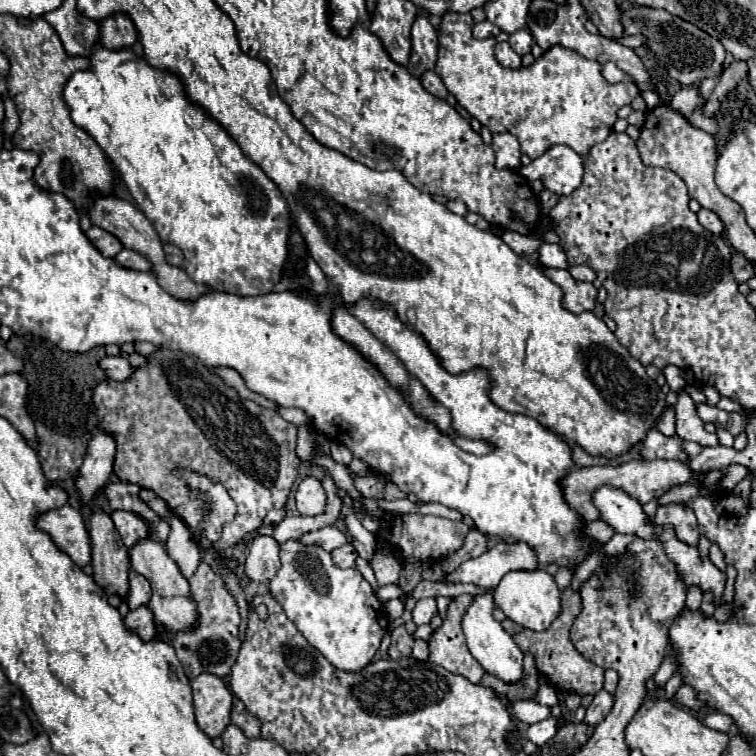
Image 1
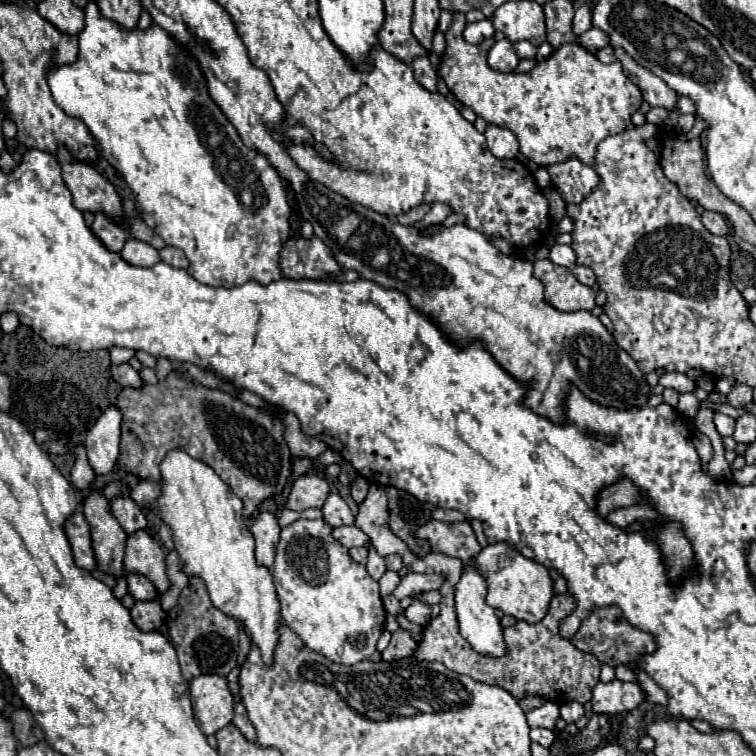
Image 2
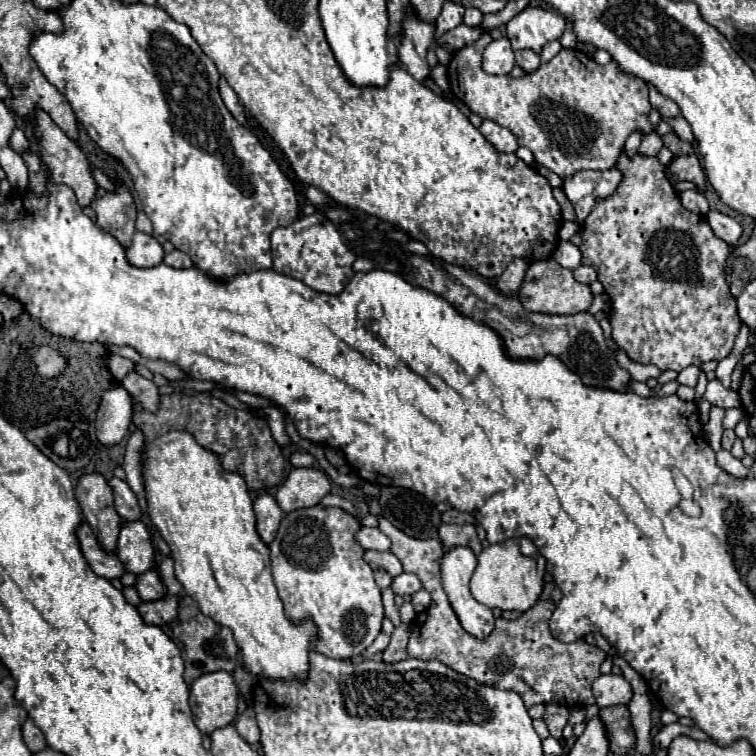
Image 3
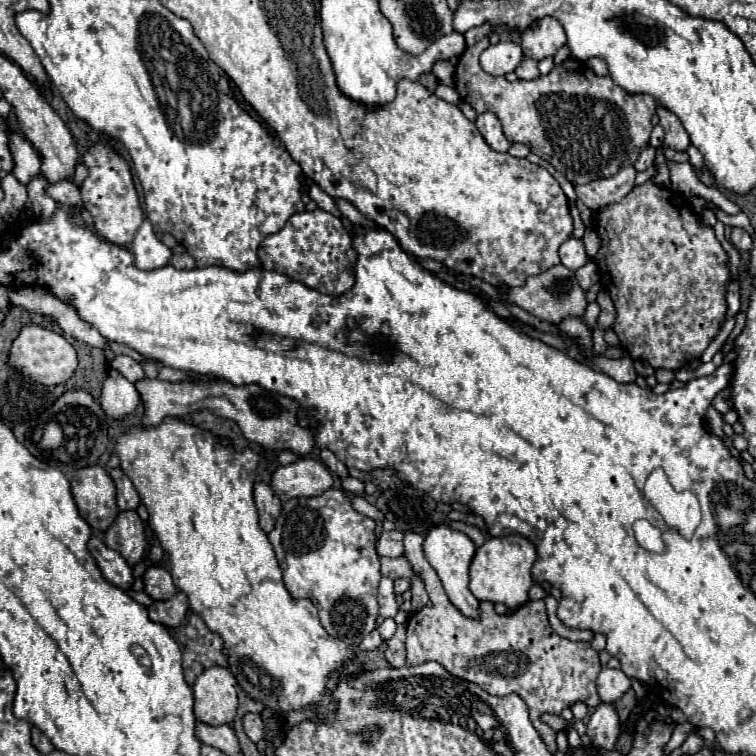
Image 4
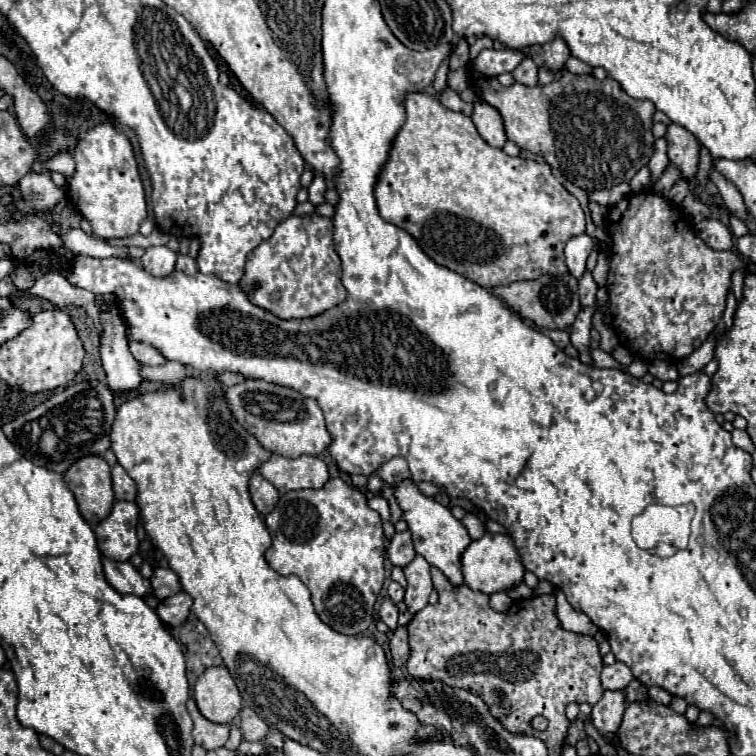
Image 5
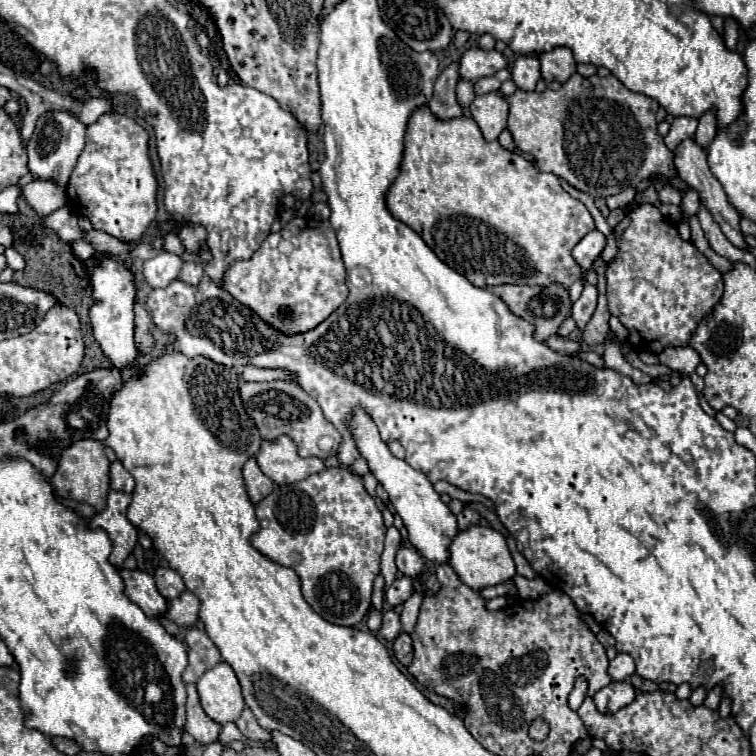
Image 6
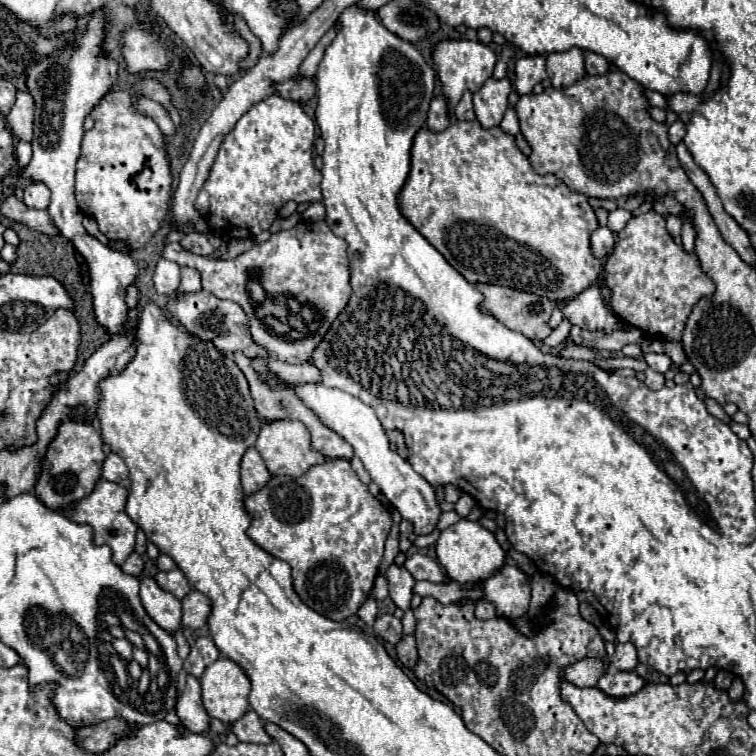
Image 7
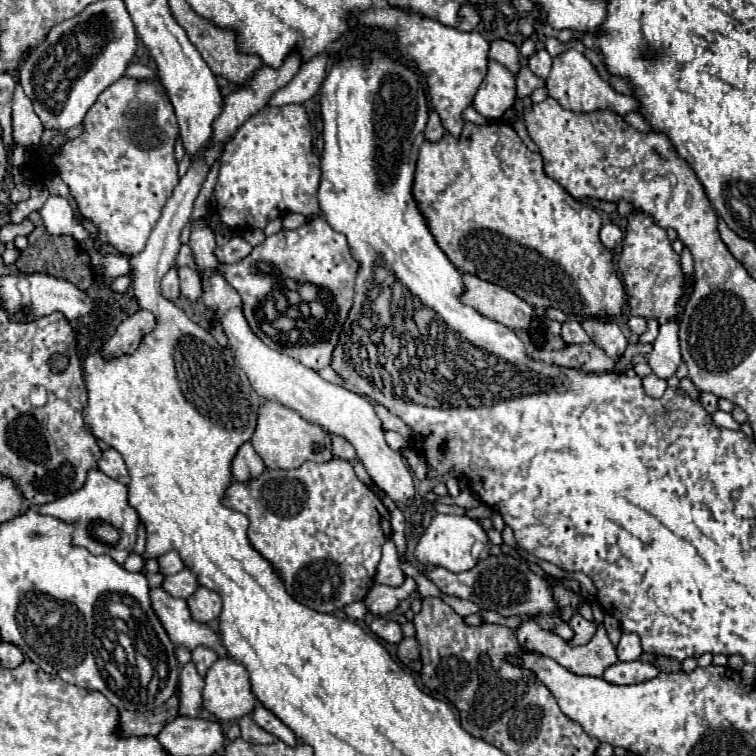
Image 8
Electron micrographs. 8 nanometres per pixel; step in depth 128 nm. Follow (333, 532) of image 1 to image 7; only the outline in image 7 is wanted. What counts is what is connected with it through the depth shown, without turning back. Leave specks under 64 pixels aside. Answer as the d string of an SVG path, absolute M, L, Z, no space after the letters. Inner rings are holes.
M424 554L406 556L404 568L406 568L416 580L428 580L428 582L444 582L444 580L448 580L448 578L442 574L440 566L438 566L432 558L428 558L428 556L424 556Z

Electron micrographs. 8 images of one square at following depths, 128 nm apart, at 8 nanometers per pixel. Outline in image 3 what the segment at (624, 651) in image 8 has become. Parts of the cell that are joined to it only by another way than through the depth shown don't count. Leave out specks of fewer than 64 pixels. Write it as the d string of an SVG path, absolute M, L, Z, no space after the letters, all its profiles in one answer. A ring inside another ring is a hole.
M616 674L598 676L592 684L592 692L594 692L598 708L630 704L630 700L632 700L630 682L624 676L616 676Z

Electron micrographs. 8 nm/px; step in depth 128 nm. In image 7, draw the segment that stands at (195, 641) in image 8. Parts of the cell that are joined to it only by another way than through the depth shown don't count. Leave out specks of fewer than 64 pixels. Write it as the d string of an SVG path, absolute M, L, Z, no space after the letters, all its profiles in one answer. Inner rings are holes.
M138 576L140 598L148 616L160 626L174 634L174 628L180 628L180 600L170 592L158 588L152 576Z

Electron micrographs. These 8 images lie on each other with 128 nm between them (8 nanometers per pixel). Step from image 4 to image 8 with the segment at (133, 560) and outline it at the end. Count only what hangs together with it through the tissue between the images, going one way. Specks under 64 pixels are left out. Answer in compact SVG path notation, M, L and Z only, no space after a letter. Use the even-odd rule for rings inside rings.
M90 470L86 484L82 490L74 494L66 494L58 502L50 502L40 506L42 514L50 514L64 522L76 522L74 530L74 544L90 550L92 554L110 554L118 564L122 564L136 544L136 528L138 528L138 514L128 504L126 486L114 478L108 478L100 470ZM98 522L108 522L112 528L94 528Z

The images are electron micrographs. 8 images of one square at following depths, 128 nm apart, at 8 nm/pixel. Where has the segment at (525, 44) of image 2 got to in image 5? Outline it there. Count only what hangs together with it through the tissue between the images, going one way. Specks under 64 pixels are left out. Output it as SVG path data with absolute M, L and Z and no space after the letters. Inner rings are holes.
M526 58L514 72L514 80L524 86L536 86L538 84L538 66L532 62L532 58Z

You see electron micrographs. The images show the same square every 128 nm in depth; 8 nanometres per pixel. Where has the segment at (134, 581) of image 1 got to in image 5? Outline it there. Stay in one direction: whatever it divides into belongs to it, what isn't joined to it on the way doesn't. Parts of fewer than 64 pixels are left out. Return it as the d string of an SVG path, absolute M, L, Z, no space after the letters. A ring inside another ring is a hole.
M156 568L150 578L150 584L152 584L152 592L158 600L164 600L164 598L180 592L178 576L170 568Z

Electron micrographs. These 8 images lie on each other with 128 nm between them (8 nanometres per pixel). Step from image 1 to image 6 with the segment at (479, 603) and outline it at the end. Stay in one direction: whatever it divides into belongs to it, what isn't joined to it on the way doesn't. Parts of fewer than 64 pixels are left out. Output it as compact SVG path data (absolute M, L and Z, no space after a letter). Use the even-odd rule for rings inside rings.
M358 408L354 412L354 418L352 418L350 426L352 426L352 434L354 434L354 440L356 440L356 446L358 446L360 454L362 454L362 458L368 462L370 472L384 486L384 490L388 492L390 502L394 504L396 512L404 520L404 526L408 530L408 540L416 546L416 550L426 560L430 560L434 564L446 564L450 560L450 544L452 544L452 540L458 534L456 516L440 500L440 496L432 488L430 480L422 472L414 470L404 460L398 460L396 456L390 454L388 446L380 440L380 434L378 434L374 422L368 418L368 414L364 410Z

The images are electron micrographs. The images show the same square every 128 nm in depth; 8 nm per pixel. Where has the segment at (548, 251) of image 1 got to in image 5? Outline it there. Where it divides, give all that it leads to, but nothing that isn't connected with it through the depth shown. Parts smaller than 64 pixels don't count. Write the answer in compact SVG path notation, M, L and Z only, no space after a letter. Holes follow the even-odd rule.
M586 234L574 236L572 240L566 242L564 246L564 256L566 256L566 266L574 278L580 278L586 270L586 258L592 250L592 238Z

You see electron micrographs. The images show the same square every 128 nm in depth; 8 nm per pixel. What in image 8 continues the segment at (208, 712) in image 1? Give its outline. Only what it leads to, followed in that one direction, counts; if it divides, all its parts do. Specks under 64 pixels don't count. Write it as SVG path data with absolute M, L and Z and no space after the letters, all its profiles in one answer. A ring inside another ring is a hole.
M218 658L204 680L204 708L218 720L232 722L254 710L256 698L250 692L250 674L240 662Z

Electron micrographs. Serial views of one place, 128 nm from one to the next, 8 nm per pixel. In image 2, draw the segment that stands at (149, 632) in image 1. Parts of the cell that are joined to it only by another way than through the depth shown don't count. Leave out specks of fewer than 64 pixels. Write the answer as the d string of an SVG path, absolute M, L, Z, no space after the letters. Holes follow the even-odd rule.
M158 600L136 602L134 608L130 610L130 616L132 616L132 622L142 632L156 632L164 622L164 612L162 612Z

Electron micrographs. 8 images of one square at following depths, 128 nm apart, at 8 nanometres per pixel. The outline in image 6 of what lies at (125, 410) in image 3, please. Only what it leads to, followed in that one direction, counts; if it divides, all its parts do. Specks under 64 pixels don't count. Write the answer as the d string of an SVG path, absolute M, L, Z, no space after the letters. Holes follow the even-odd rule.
M104 258L102 262L98 262L98 266L94 266L94 272L92 272L92 298L96 302L92 302L92 308L90 308L90 322L92 322L92 328L94 328L94 338L98 340L104 356L110 360L110 364L116 368L116 370L128 370L138 352L136 352L136 346L134 346L134 302L136 302L136 290L134 290L134 282L132 282L132 272L112 260L112 258Z

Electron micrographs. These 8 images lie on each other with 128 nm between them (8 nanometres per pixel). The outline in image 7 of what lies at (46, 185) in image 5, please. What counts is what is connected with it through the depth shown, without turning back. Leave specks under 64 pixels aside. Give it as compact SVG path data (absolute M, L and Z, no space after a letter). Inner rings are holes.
M34 182L34 184L26 186L26 190L24 190L24 204L28 208L46 210L48 204L50 204L50 190L44 184L40 184L40 182Z

